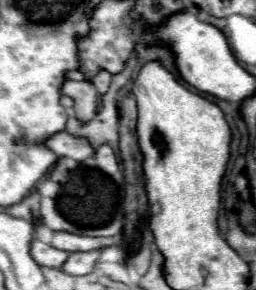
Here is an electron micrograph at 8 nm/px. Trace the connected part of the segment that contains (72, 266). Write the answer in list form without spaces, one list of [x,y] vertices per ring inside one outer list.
[[[92,250],[92,252],[72,252],[66,264],[62,266],[64,272],[68,274],[90,274],[96,266],[96,260],[100,258],[102,250]]]

